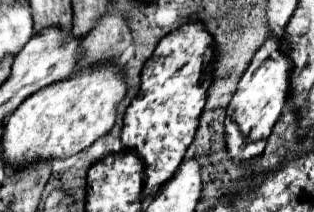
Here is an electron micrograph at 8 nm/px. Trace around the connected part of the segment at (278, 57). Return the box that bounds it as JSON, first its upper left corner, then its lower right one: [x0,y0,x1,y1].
[226,36,290,164]

